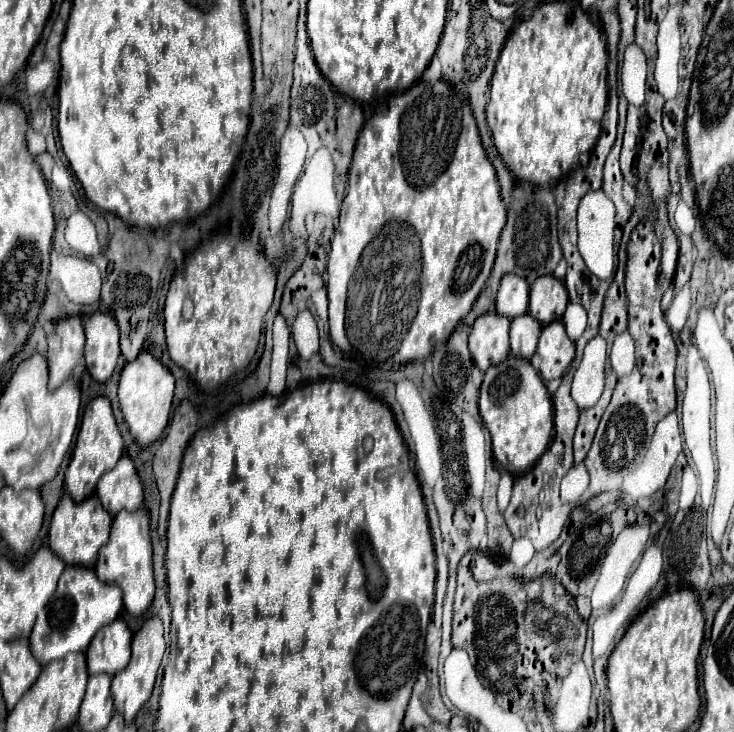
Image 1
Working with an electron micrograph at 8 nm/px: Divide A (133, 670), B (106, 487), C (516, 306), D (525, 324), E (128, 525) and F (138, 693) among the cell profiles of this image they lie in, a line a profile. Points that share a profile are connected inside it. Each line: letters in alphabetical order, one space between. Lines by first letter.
A F
B
C
D
E

